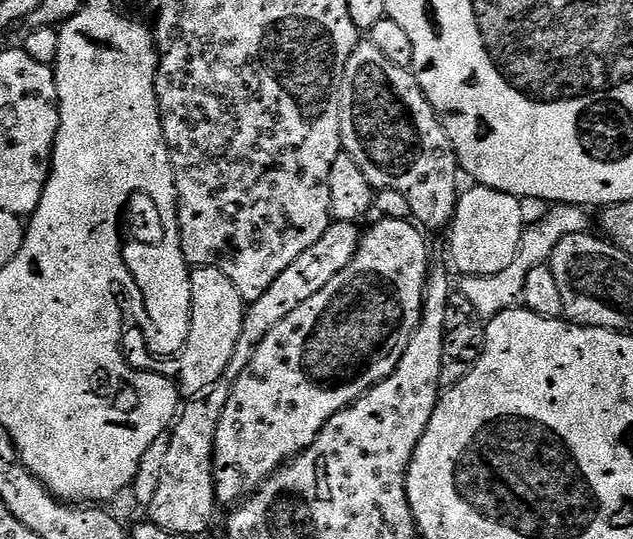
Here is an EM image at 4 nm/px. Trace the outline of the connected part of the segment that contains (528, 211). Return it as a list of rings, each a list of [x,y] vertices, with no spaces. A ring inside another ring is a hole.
[[[539,196],[522,198],[519,213],[523,216],[526,228],[521,233],[515,260],[511,260],[511,264],[507,264],[503,272],[495,272],[491,276],[470,274],[460,279],[459,293],[467,296],[467,300],[471,300],[475,312],[479,312],[483,320],[494,318],[496,314],[501,314],[504,310],[512,310],[520,303],[523,288],[527,284],[527,272],[531,272],[531,268],[548,263],[549,257],[553,255],[555,244],[559,244],[563,236],[584,234],[590,229],[589,218],[585,215],[588,213],[582,207],[551,205]]]

